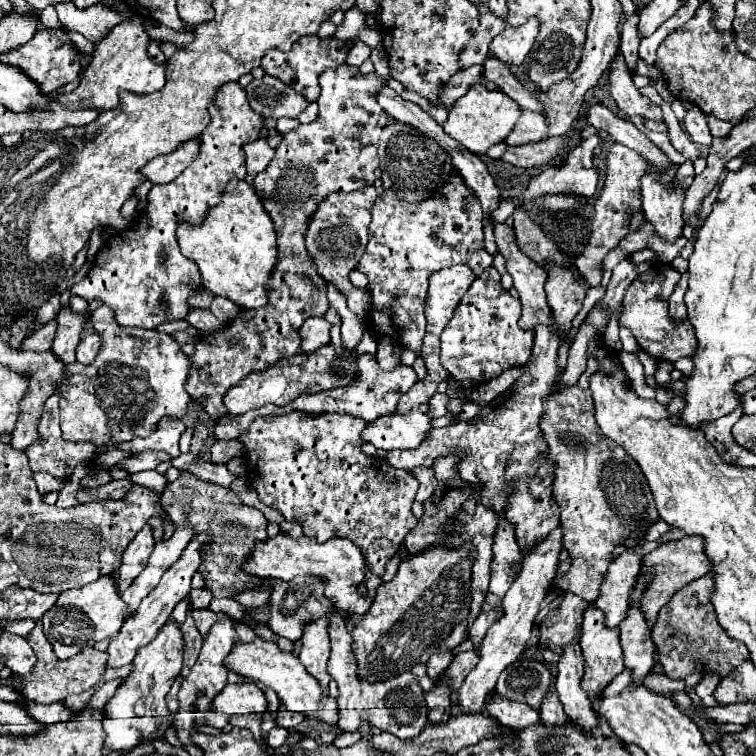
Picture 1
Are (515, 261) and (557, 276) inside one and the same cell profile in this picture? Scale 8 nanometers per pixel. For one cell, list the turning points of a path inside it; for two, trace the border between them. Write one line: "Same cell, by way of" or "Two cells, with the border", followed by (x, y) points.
Two cells, with the border (544, 266), (545, 272), (548, 272), (545, 292), (548, 305), (553, 313), (554, 328)

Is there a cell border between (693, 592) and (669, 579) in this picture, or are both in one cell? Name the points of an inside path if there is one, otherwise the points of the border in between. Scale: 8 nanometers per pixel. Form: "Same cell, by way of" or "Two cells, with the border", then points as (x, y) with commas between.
Two cells, with the border (651, 630), (656, 624), (660, 609), (667, 605), (668, 601), (684, 585), (688, 585), (688, 583), (711, 573)

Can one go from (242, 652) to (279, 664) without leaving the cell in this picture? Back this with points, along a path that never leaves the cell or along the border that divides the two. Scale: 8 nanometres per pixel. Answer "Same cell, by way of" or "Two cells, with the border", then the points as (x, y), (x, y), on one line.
Same cell, by way of (261, 655)

